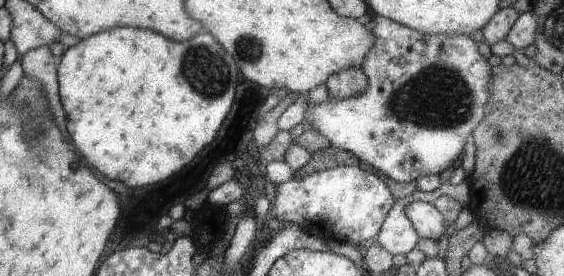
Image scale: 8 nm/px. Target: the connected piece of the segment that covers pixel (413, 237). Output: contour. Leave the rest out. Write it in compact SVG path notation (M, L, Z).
M411 197L396 200L376 239L376 243L391 255L407 255L417 247L418 233L405 214L407 204L411 202Z

